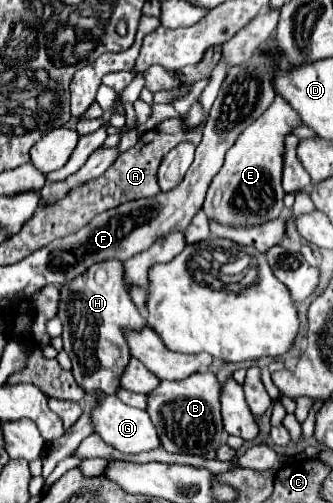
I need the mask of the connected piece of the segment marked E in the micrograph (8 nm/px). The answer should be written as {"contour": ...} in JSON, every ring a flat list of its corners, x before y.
{"contour":[[275,94,273,104,229,148,223,168,213,178,205,198,205,214,209,220,221,220,223,224,263,224,263,220,279,218,285,208,285,192,281,188,285,136,297,126,301,126,299,114,281,94]]}

